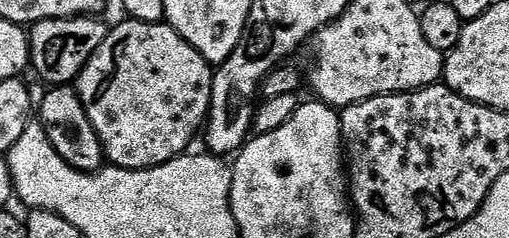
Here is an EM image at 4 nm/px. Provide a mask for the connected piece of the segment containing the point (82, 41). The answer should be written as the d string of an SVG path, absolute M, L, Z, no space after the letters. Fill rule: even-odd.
M75 16L72 20L47 20L31 25L28 37L31 71L36 71L45 80L45 85L71 85L88 64L88 59L100 49L109 31L109 25L91 16Z

